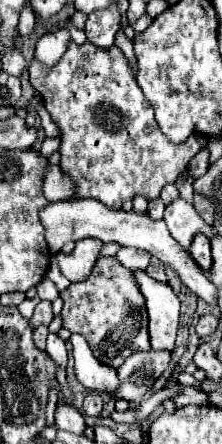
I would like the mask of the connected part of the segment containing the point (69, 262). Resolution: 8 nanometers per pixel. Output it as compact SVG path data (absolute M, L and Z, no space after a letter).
M86 237L76 241L76 247L70 255L56 255L60 271L72 281L78 283L82 279L86 279L86 275L90 275L90 269L94 267L94 263L100 257L100 249L102 249L102 241L94 239L94 237Z

